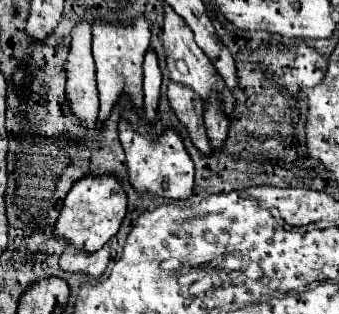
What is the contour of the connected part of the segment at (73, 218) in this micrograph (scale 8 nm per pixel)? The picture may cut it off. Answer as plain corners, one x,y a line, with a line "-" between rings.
115,174
83,176
81,180
75,182
75,186
71,188
71,192
63,202
61,216
55,224
55,236
73,242
75,248
81,248
85,252
95,252
119,232
125,212
127,212
127,196
123,184

